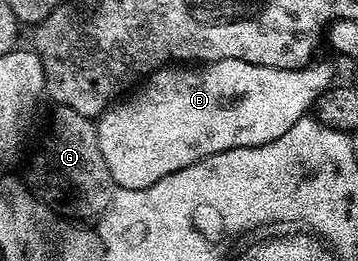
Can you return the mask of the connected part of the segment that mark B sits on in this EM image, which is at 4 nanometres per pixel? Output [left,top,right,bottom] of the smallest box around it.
[97,58,335,189]

